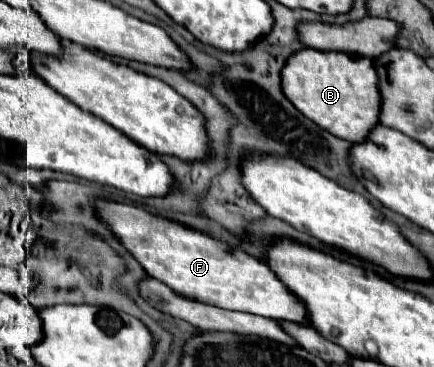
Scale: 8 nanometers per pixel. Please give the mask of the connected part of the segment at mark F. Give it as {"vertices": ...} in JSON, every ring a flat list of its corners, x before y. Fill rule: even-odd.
{"vertices":[[98,201,96,209,100,219,120,237,122,245,138,259,146,273,166,283,180,295,202,299,202,303,214,303,216,307,230,311,244,311,266,319,310,325,304,303,290,293,290,289,266,263,258,261,246,251,238,247,232,249,214,237,152,215,136,205]]}

